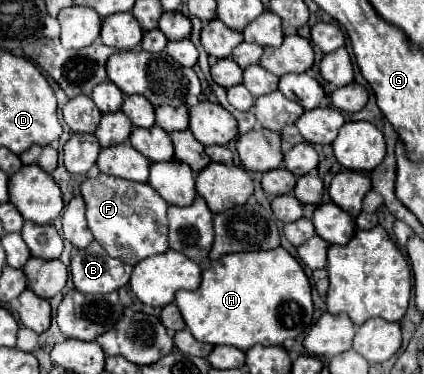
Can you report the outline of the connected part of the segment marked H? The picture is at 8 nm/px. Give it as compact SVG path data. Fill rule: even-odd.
M273 248L267 252L237 252L227 254L211 264L203 272L203 282L199 290L179 290L177 308L183 314L183 320L191 334L199 342L207 344L229 344L239 350L249 350L255 344L283 344L285 340L295 339L311 326L313 318L313 300L311 300L311 284L301 264L285 250Z

